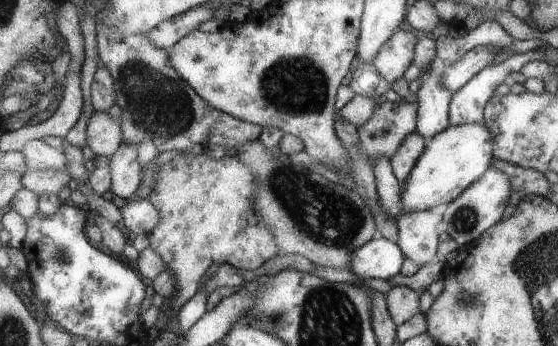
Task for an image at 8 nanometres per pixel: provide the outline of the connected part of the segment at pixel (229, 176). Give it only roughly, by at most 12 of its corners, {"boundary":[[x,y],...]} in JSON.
{"boundary":[[201,150],[155,168],[151,249],[176,277],[170,316],[214,263],[280,255],[255,175]]}

